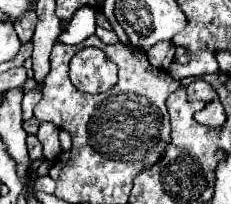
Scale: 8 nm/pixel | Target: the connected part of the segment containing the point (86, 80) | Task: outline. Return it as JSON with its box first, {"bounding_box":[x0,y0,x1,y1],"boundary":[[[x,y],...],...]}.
{"bounding_box":[70,48,118,93],"boundary":[[[84,48],[70,61],[70,79],[84,93],[104,93],[118,83],[118,68],[98,48]]]}

